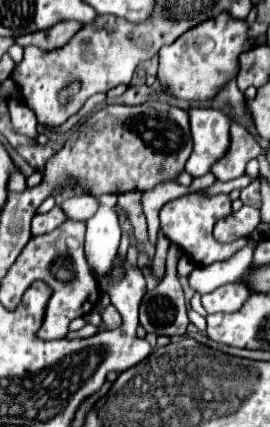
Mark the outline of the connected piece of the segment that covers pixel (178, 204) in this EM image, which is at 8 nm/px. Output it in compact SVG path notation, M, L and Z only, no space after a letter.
M192 192L192 194L180 196L176 200L170 200L162 206L162 212L160 212L162 232L170 238L170 242L178 244L184 252L188 252L196 264L212 264L212 262L228 260L230 256L234 256L238 250L242 250L250 242L248 236L242 236L230 244L220 244L212 236L214 224L230 214L232 214L232 206L230 206L230 198L226 194L216 194L210 198L204 198L198 192Z

